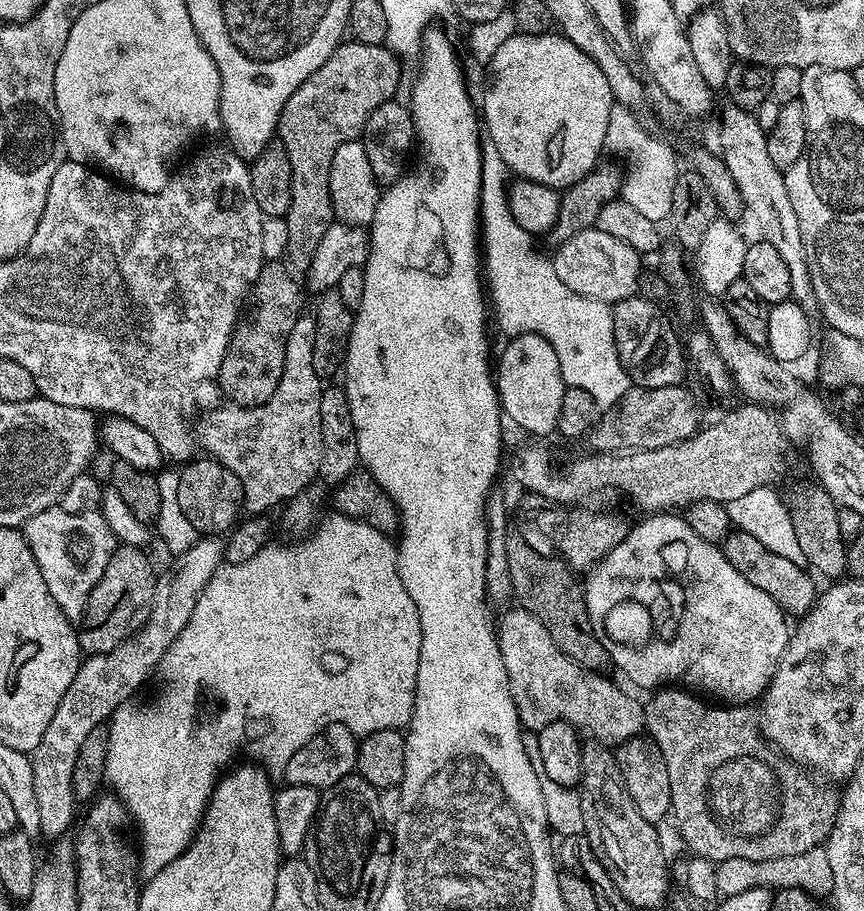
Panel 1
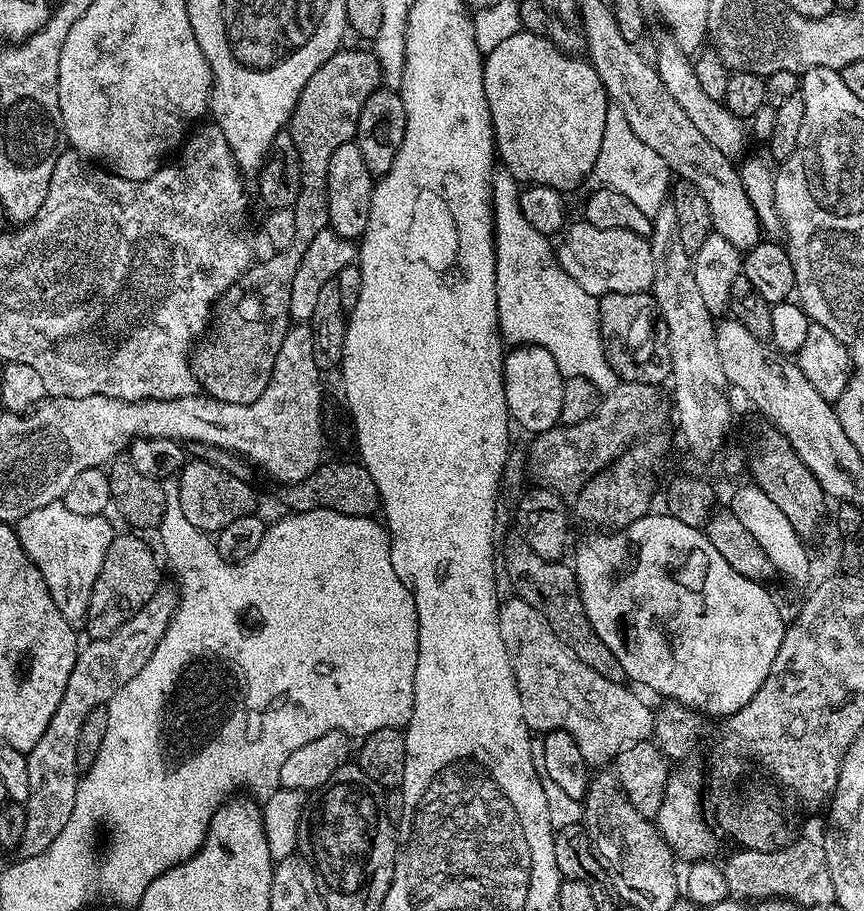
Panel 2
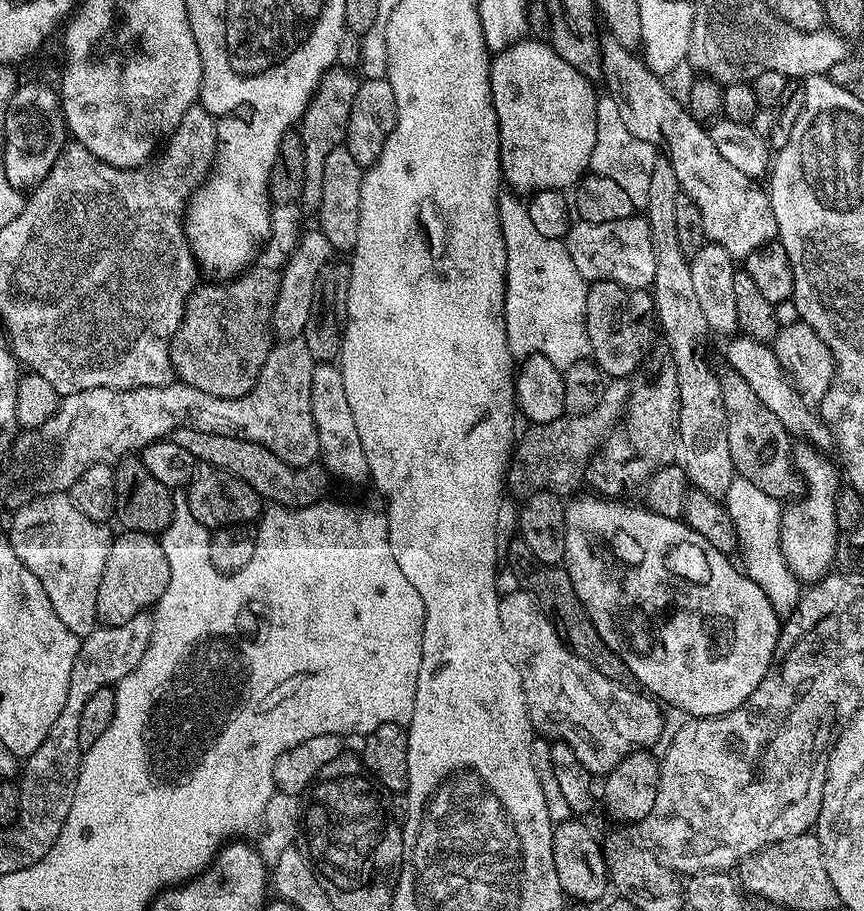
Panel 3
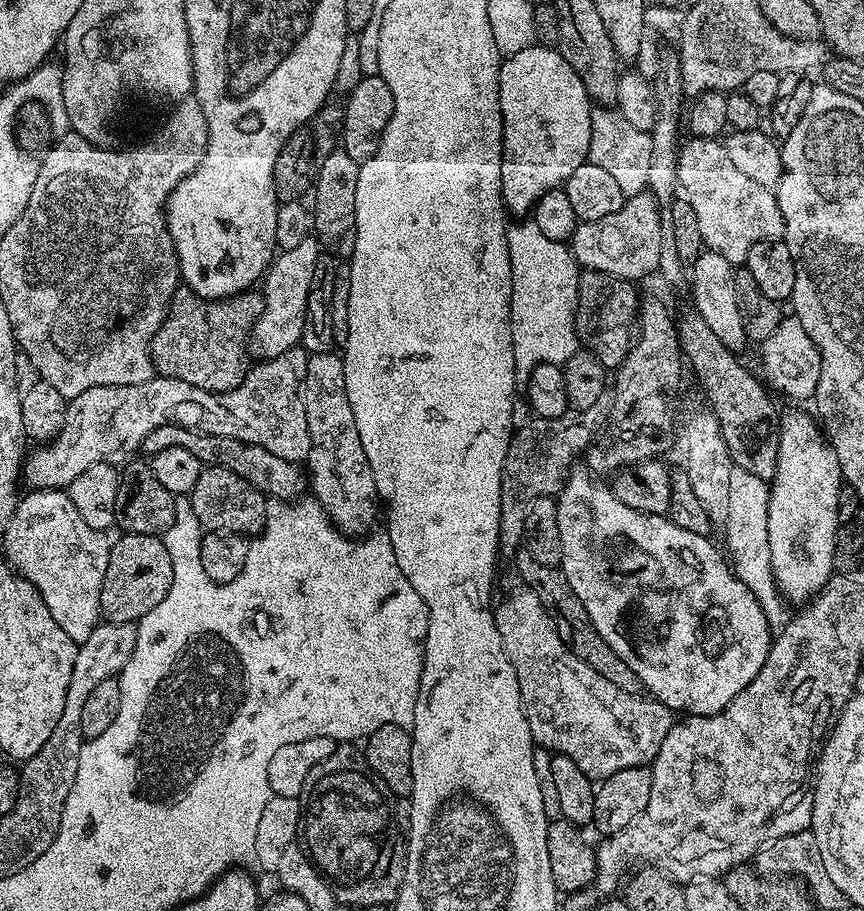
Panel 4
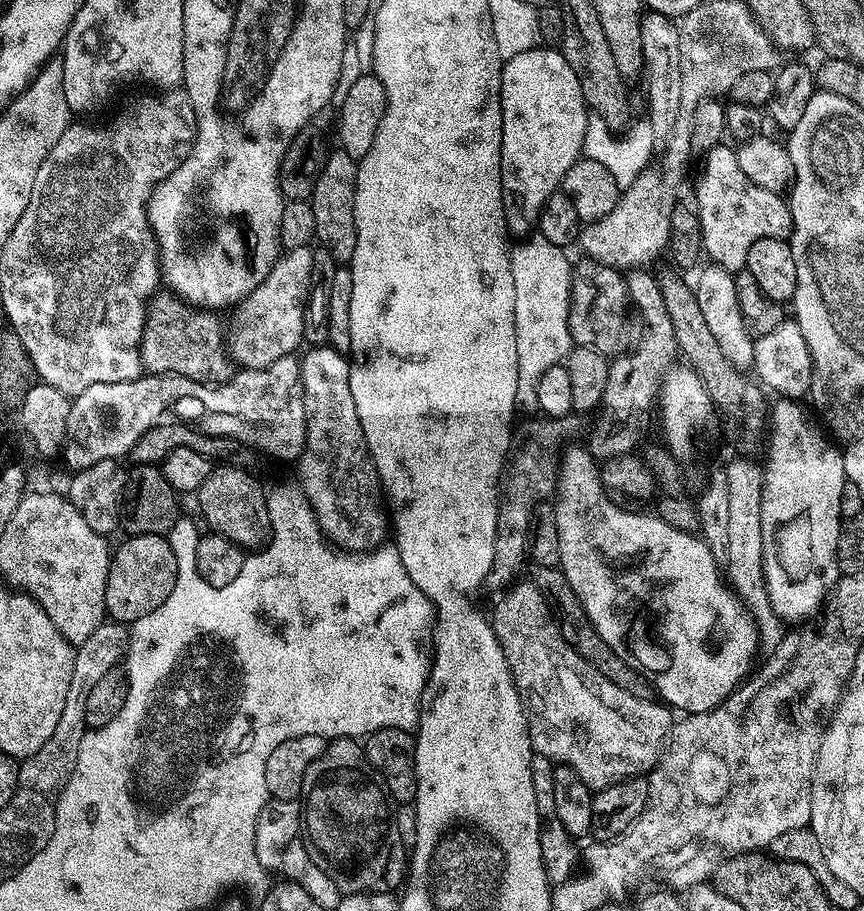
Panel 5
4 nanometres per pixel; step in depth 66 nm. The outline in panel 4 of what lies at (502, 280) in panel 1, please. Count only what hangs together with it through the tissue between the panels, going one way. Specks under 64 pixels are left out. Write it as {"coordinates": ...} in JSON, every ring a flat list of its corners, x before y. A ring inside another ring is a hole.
{"coordinates":[[532,218,509,223,508,249,512,259,514,366,516,383,524,386,540,363,563,366,578,351,576,303,582,269,571,247,565,242,554,242,554,238,546,238]]}

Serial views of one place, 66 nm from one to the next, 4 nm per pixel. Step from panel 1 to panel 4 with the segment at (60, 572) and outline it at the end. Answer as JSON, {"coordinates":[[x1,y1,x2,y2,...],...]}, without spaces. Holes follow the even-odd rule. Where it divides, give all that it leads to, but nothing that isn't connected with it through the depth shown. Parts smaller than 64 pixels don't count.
{"coordinates":[[42,488,27,494,19,497,10,526,2,537,3,559,42,594,42,602,54,614,54,622,78,646,102,623,102,582,106,578,110,540,104,532,86,526,67,491]]}

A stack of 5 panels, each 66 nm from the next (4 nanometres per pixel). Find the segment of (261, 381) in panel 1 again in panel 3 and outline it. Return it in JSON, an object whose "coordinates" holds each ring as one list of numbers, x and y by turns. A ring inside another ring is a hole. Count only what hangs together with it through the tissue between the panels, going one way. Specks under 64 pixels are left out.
{"coordinates":[[334,66,320,80,320,84,312,96,312,101,308,103,308,109,304,111,304,117,301,118,298,125,300,141,306,150,306,178,299,199,299,203,305,209,316,210,320,207,322,202,322,166,326,166,326,154,330,154,330,150,341,147,347,141,350,110,354,106,354,98,362,83,361,77,355,71,353,71,354,73,347,72,346,69,340,67],[249,267,239,276,227,282,208,282,208,285,197,287,196,291,188,298,188,307,184,309,184,320,180,324,180,330,172,339,172,371,178,377,179,383,194,386,194,390,202,390,202,394,210,394,214,398,242,398,258,382,262,370,266,366,266,358,272,353,274,347,273,316,275,314,275,302,279,294,281,273,272,268]]}

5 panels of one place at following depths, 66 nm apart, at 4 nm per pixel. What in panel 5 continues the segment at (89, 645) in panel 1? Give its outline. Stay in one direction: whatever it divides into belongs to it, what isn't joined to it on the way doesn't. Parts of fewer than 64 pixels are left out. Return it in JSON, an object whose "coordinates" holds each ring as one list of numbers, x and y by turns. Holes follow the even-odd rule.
{"coordinates":[[128,536,117,548,115,545,108,562,105,613,116,622,142,618,150,614,150,610,158,610,158,606,170,598,170,590,174,590,177,578,178,562,174,558,172,541,168,536]]}

